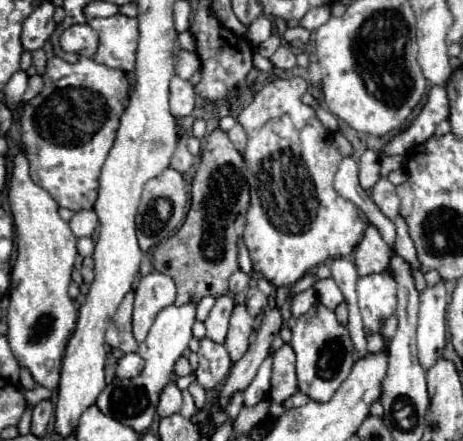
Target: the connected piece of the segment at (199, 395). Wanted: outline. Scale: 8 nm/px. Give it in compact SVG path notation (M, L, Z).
M195 381L195 383L189 385L189 393L191 393L191 397L195 399L195 407L197 407L197 411L201 411L201 409L205 407L205 403L207 403L207 391Z

